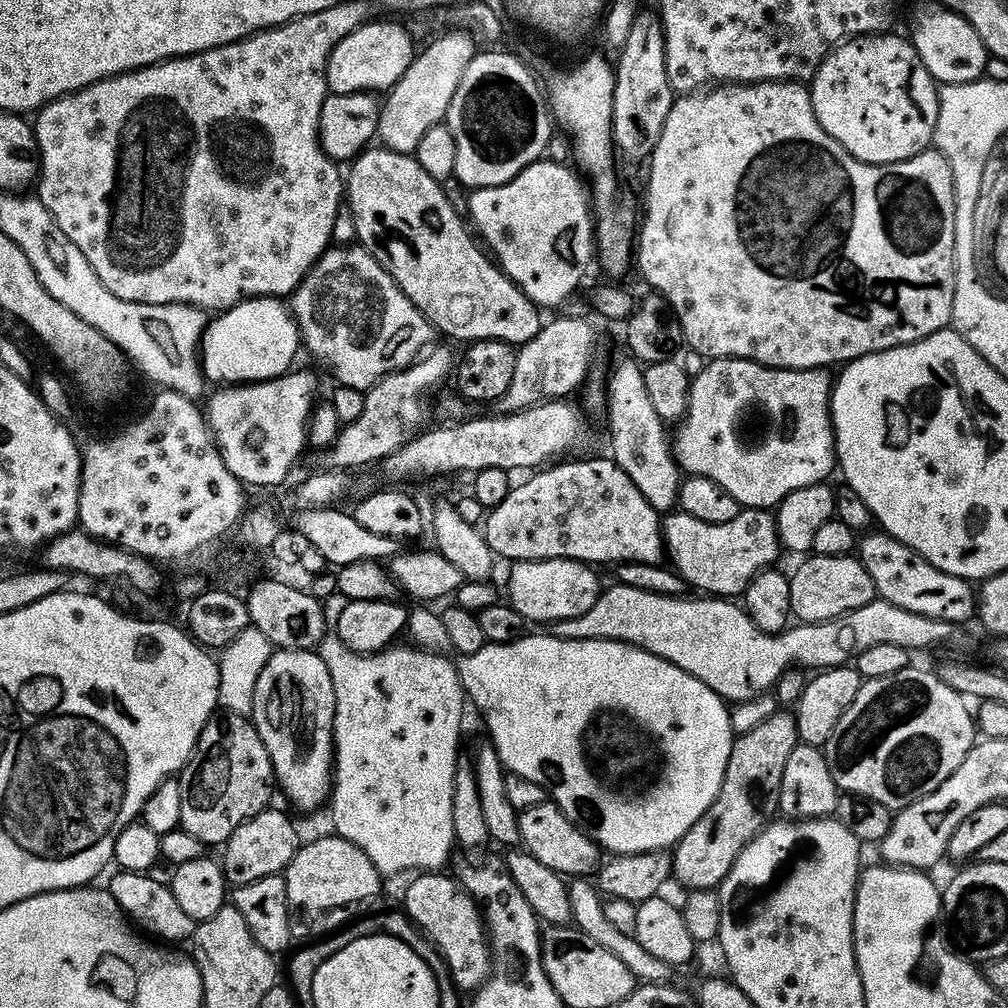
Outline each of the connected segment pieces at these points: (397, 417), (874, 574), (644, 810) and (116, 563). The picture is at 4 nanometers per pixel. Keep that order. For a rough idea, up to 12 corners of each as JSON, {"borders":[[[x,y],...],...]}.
{"borders":[[[429,347],[364,392],[323,453],[329,469],[383,462],[421,431],[454,356]],[[883,530],[859,537],[879,599],[935,620],[973,615],[969,581]],[[618,640],[459,657],[505,769],[605,853],[706,814],[729,705]],[[83,530],[63,532],[39,563],[65,574],[125,580],[156,596],[153,561]]]}

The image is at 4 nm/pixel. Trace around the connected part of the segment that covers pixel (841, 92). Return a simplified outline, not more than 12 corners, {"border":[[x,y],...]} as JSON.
{"border":[[903,35],[836,45],[812,109],[854,158],[933,143],[940,93]]}

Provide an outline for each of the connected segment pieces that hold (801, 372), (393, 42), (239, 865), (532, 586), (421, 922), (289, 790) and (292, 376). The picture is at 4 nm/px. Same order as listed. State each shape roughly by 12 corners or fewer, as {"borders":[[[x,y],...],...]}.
{"borders":[[[712,358],[685,473],[772,510],[837,467],[833,377]],[[380,18],[346,34],[326,66],[329,93],[393,88],[411,34]],[[275,806],[222,845],[224,879],[239,886],[283,873],[302,837]],[[517,560],[506,600],[528,622],[586,614],[602,591],[583,560]],[[413,875],[402,908],[457,989],[492,975],[476,901],[459,879]],[[273,651],[251,722],[304,812],[332,790],[334,682],[319,651]],[[316,376],[220,386],[206,419],[245,486],[308,444]]]}

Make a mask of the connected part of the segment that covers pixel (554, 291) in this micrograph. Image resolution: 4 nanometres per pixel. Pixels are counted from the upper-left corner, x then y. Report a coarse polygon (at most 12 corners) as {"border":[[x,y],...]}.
{"border":[[541,158],[467,193],[471,227],[544,310],[594,260],[590,192]]}

